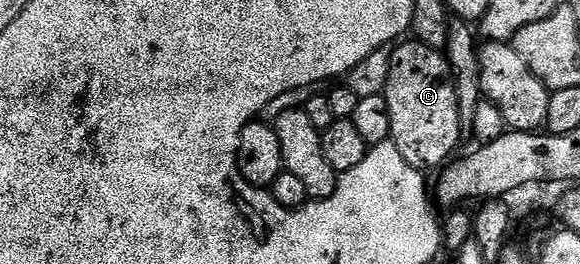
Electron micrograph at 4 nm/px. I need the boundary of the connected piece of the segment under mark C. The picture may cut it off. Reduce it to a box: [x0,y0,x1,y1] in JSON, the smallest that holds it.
[383,39,463,171]

